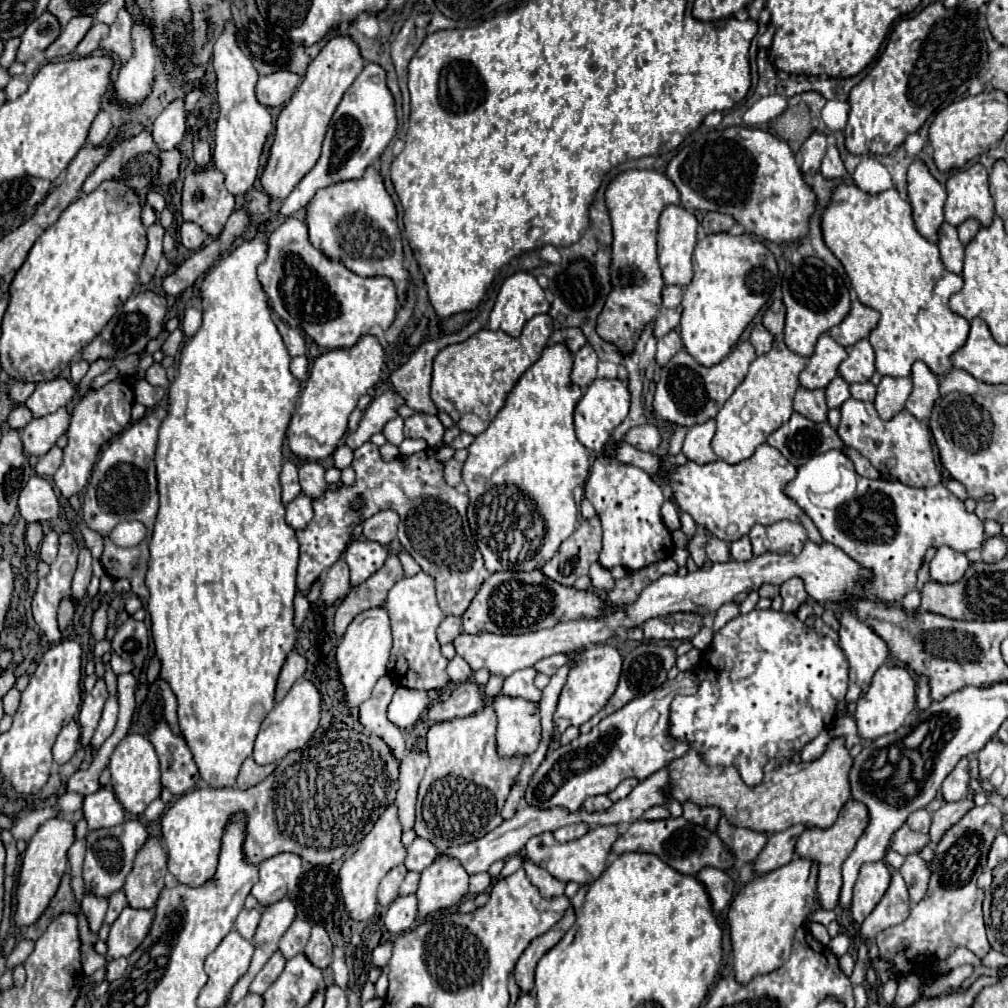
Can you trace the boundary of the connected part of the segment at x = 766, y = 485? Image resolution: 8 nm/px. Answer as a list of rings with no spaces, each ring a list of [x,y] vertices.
[[[762,444],[756,448],[752,458],[740,464],[726,464],[724,460],[716,460],[700,466],[694,462],[686,462],[684,466],[668,474],[664,482],[672,488],[678,508],[688,512],[700,528],[712,530],[712,534],[716,534],[724,542],[734,542],[746,536],[754,524],[770,526],[780,520],[792,520],[804,524],[804,528],[808,530],[808,538],[820,544],[822,536],[814,522],[784,492],[786,484],[796,478],[796,472],[798,468],[790,464],[776,448],[772,448],[770,444]]]

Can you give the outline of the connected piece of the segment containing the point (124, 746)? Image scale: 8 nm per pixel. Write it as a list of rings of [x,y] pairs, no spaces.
[[[128,734],[114,750],[110,758],[110,772],[112,772],[112,788],[120,804],[130,814],[142,814],[146,806],[160,796],[160,764],[154,746],[142,734]]]

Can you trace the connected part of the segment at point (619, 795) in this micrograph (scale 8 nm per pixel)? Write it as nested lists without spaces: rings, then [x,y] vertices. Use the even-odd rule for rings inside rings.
[[[626,778],[626,780],[622,780],[620,784],[618,784],[618,788],[614,790],[614,792],[610,792],[608,796],[616,802],[616,800],[622,800],[622,798],[626,798],[630,792],[632,792],[632,788],[638,784],[640,780],[638,778]]]

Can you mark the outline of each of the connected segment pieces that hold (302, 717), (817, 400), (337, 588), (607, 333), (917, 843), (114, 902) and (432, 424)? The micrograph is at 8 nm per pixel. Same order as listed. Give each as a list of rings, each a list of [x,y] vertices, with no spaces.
[[[298,680],[290,688],[286,698],[282,702],[278,702],[272,708],[272,712],[266,716],[266,720],[262,722],[262,728],[260,728],[256,744],[254,744],[252,758],[260,766],[278,764],[288,752],[298,750],[300,746],[304,746],[304,742],[308,742],[312,738],[314,730],[318,728],[318,722],[320,722],[320,694],[312,682]]]
[[[800,386],[794,398],[794,410],[812,422],[828,420],[828,406],[824,398],[824,390],[806,390]]]
[[[340,558],[334,566],[326,570],[326,576],[322,578],[322,590],[320,590],[320,600],[324,606],[332,606],[338,600],[342,600],[350,590],[350,574],[348,574],[348,564],[344,558]]]
[[[628,170],[616,176],[606,190],[608,212],[612,218],[614,242],[612,242],[612,294],[600,314],[598,334],[616,344],[620,352],[628,354],[634,348],[636,334],[644,324],[652,322],[660,310],[664,280],[656,254],[656,230],[660,212],[668,204],[680,206],[680,192],[674,182],[656,170]]]
[[[902,824],[902,826],[894,832],[894,836],[892,836],[892,840],[890,840],[890,848],[896,850],[898,854],[902,854],[902,856],[908,856],[908,854],[916,854],[924,844],[928,844],[928,840],[930,840],[930,836],[926,836],[926,834],[916,834],[916,832],[910,830],[906,824]]]
[[[120,890],[120,892],[116,892],[116,894],[112,894],[110,898],[108,898],[108,914],[106,914],[106,924],[114,924],[114,920],[120,916],[120,912],[126,908],[126,896],[124,896],[124,892]]]
[[[414,414],[406,418],[404,424],[404,436],[406,438],[424,438],[430,448],[442,448],[442,436],[444,436],[444,426],[436,416],[430,414]]]

